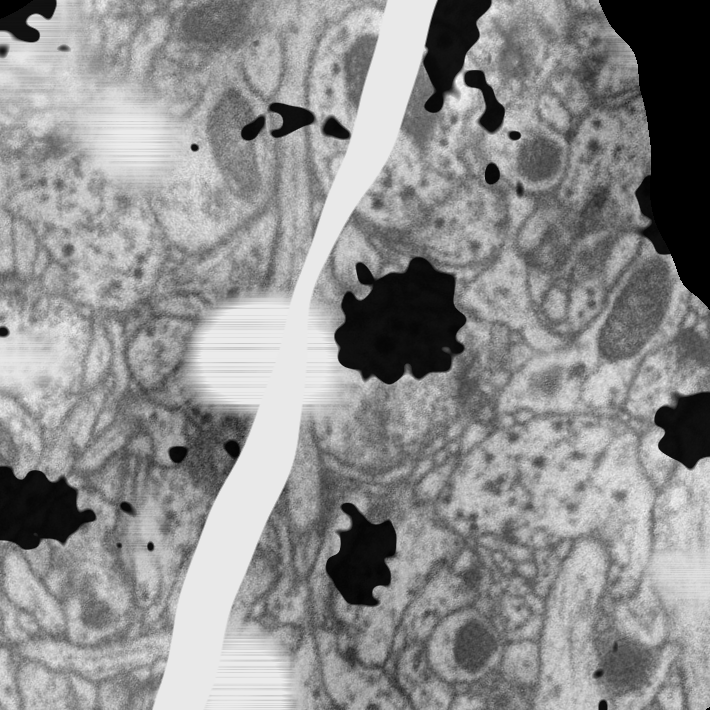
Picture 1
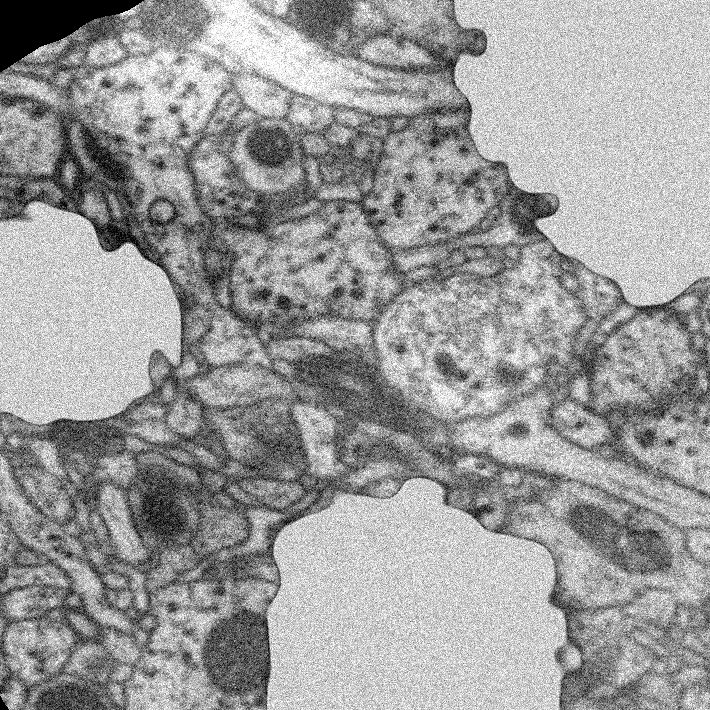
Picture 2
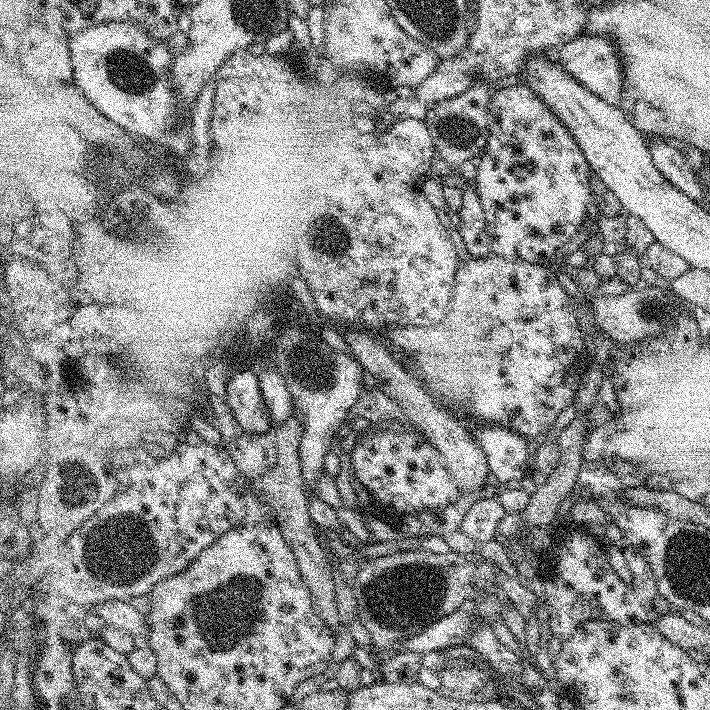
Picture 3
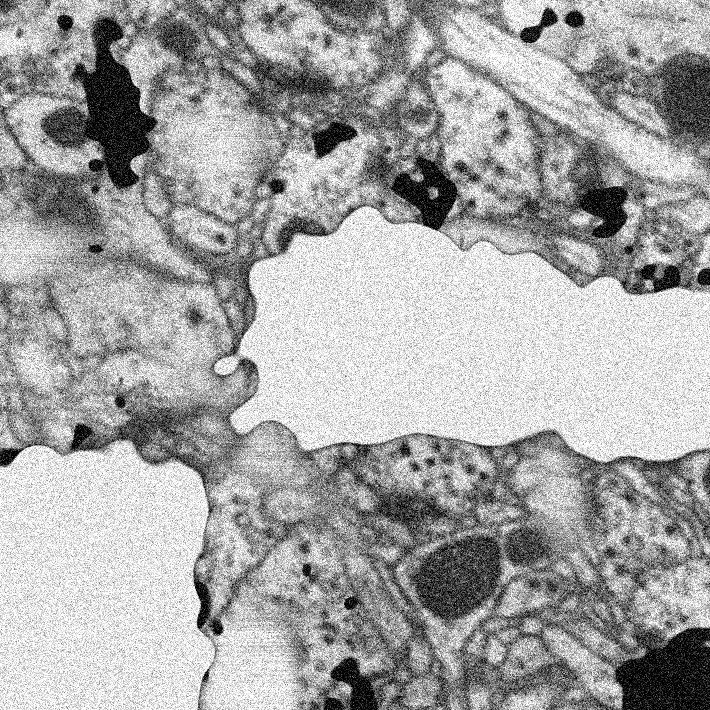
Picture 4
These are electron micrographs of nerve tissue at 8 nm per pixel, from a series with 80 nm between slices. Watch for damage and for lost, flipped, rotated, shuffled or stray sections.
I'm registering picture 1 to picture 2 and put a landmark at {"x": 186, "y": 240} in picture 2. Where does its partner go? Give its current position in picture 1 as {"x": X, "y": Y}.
{"x": 360, "y": 683}

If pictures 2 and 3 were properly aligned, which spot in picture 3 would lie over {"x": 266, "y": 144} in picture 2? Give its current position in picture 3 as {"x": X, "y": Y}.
{"x": 654, "y": 313}

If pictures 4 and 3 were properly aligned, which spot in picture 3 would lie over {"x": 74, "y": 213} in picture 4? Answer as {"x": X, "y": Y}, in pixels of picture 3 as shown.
{"x": 112, "y": 154}

